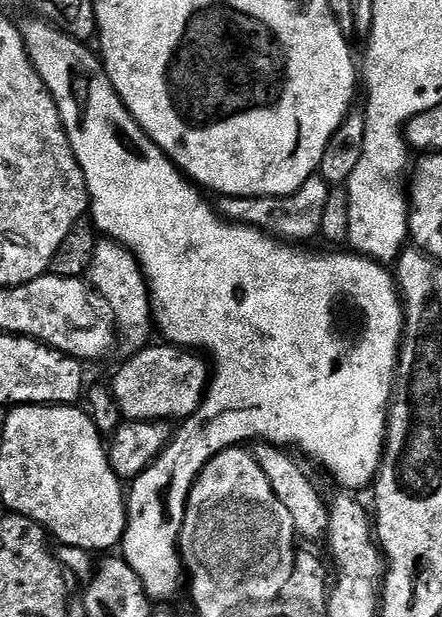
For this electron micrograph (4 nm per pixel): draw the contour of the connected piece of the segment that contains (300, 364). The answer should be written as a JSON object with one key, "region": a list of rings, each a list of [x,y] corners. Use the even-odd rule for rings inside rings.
{"region":[[[33,18],[35,19],[29,20],[27,24],[22,24],[23,40],[27,42],[31,63],[55,99],[63,128],[67,131],[67,139],[71,142],[73,153],[83,170],[89,196],[89,218],[94,223],[96,232],[102,233],[108,240],[123,244],[135,256],[139,266],[143,268],[143,276],[147,279],[151,297],[153,323],[158,334],[160,331],[167,338],[164,340],[168,344],[194,349],[199,353],[206,352],[213,364],[213,374],[207,385],[207,393],[203,396],[203,404],[178,424],[177,430],[172,434],[171,441],[164,451],[136,479],[130,480],[129,490],[125,495],[127,528],[121,544],[122,558],[127,560],[133,573],[137,573],[141,585],[147,590],[148,599],[152,601],[171,599],[179,591],[179,580],[182,578],[184,580],[185,577],[183,556],[179,554],[179,534],[185,521],[187,498],[193,489],[196,477],[205,469],[207,462],[213,457],[217,457],[226,447],[246,444],[246,439],[251,438],[251,440],[274,443],[275,446],[284,449],[300,447],[305,454],[312,455],[321,466],[328,467],[335,474],[336,481],[343,486],[340,488],[355,489],[351,487],[370,488],[372,486],[373,480],[379,474],[379,465],[383,461],[383,452],[387,441],[387,412],[391,406],[391,396],[395,389],[399,369],[399,349],[403,341],[405,312],[399,293],[399,284],[396,276],[392,272],[390,275],[387,272],[390,270],[375,259],[366,259],[365,256],[358,253],[318,255],[315,251],[302,251],[299,248],[302,246],[277,239],[274,235],[268,235],[266,231],[260,231],[258,227],[247,227],[243,223],[231,223],[228,219],[223,218],[212,204],[211,207],[207,204],[206,197],[208,198],[208,196],[196,184],[192,183],[175,166],[175,162],[139,128],[139,123],[131,116],[127,106],[115,92],[111,78],[103,69],[100,56],[96,52],[94,55],[87,48],[90,46],[86,42],[66,35],[58,27],[48,23],[46,19]]]}

